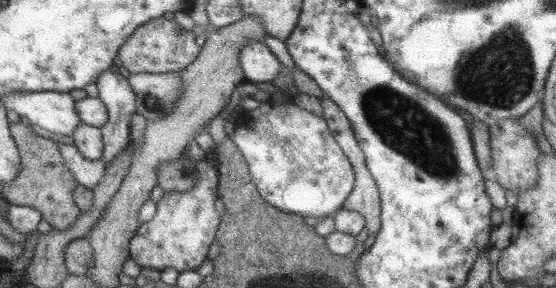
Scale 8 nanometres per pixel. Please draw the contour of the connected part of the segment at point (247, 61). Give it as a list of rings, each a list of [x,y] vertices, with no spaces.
[[[247,41],[241,47],[239,58],[245,81],[249,83],[270,83],[281,70],[275,55],[261,41]]]

